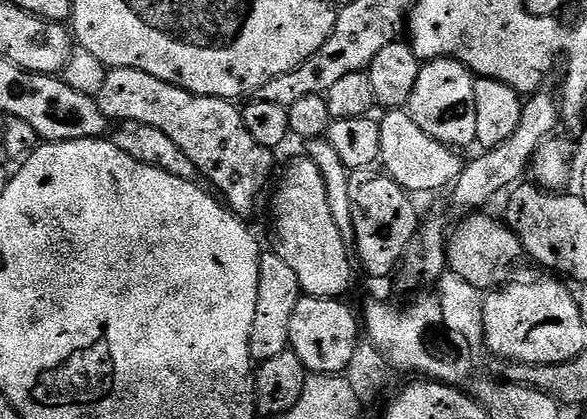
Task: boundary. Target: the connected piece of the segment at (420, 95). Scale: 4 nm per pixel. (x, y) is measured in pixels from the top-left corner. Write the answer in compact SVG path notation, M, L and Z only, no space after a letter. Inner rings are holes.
M427 60L416 78L416 87L408 105L410 117L432 138L449 148L463 150L476 141L476 77L459 60Z

